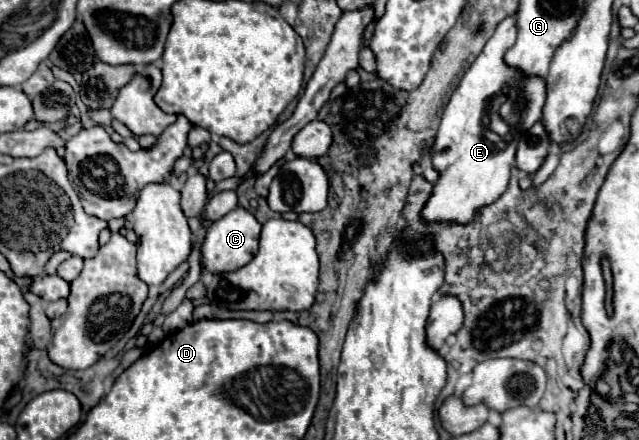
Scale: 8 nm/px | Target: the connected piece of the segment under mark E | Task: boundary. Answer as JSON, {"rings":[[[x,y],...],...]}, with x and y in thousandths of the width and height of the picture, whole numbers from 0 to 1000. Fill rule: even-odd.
{"rings":[[[793,39],[778,57],[772,84],[759,98],[753,125],[725,170],[703,239],[696,243],[690,289],[681,311],[678,357],[674,357],[678,380],[690,389],[690,407],[681,416],[678,443],[662,475],[665,502],[734,507],[743,493],[743,480],[750,470],[772,461],[793,430],[797,389],[806,370],[809,320],[784,320],[784,307],[778,307],[778,298],[772,298],[765,280],[756,280],[756,248],[775,211],[809,189],[822,225],[822,248],[815,252],[818,298],[828,298],[840,275],[850,270],[850,239],[856,220],[853,180],[840,170],[825,175],[812,157],[797,152],[787,134],[790,116],[803,102],[803,89],[806,89],[803,39]],[[809,170],[812,170],[812,184],[809,184]],[[815,175],[822,175],[822,184]]]}

